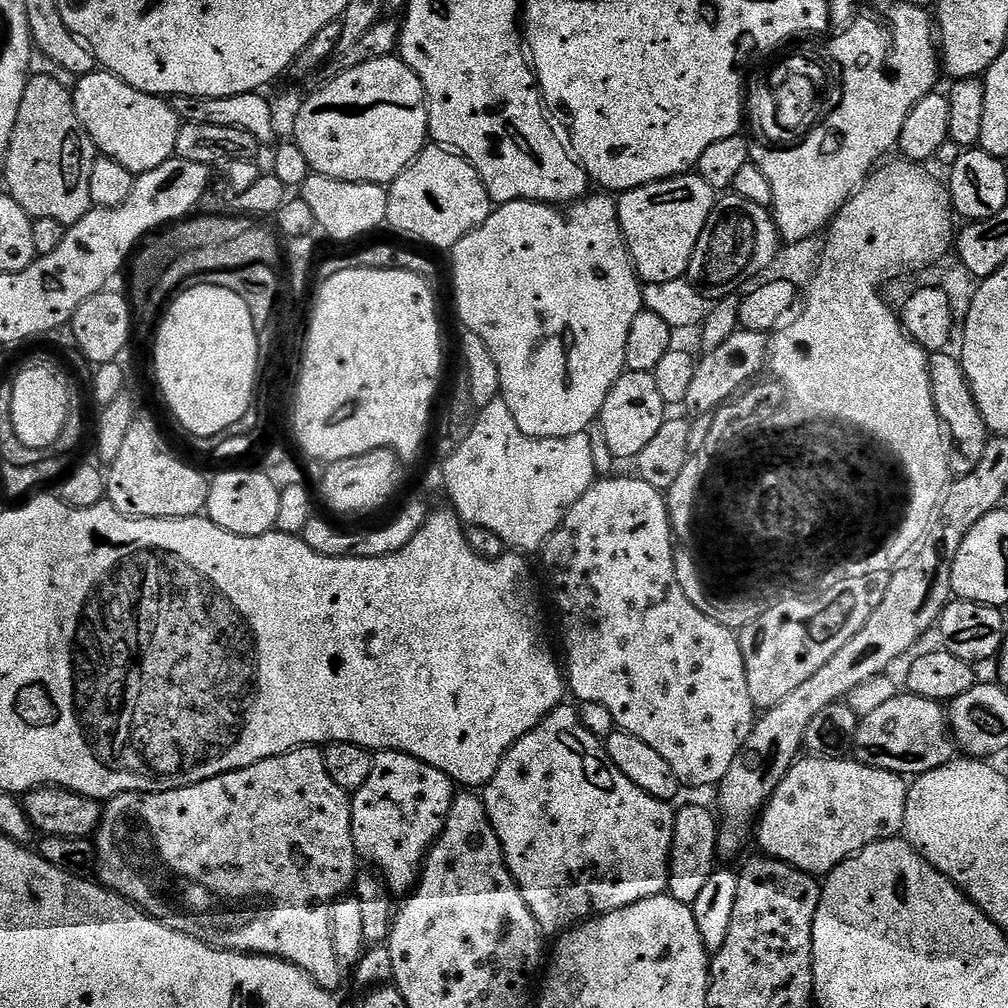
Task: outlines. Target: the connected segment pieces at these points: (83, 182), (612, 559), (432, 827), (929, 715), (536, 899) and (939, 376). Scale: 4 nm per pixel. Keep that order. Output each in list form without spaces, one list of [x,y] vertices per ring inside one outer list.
[[[33,75],[26,86],[26,94],[22,94],[22,106],[18,106],[18,122],[14,122],[6,166],[2,170],[2,176],[8,183],[7,195],[13,196],[18,206],[36,220],[56,220],[65,226],[74,225],[93,207],[90,170],[97,159],[96,145],[78,122],[71,91],[54,78]]]
[[[631,475],[620,476],[617,480],[603,480],[597,479],[591,488],[586,490],[586,494],[582,494],[582,498],[578,498],[573,502],[568,513],[564,515],[564,521],[559,524],[556,531],[553,532],[552,537],[544,543],[542,555],[544,555],[544,572],[548,575],[548,580],[552,583],[552,592],[556,595],[556,608],[560,611],[560,628],[564,631],[564,660],[566,665],[566,684],[572,692],[584,704],[597,704],[600,708],[605,708],[606,711],[612,715],[612,720],[617,729],[621,732],[629,732],[634,738],[638,738],[642,742],[646,742],[646,746],[650,746],[650,750],[658,750],[658,754],[662,754],[662,758],[666,758],[666,762],[670,762],[670,770],[674,770],[674,774],[679,778],[681,785],[692,788],[708,788],[719,785],[722,778],[726,778],[726,770],[730,770],[730,762],[734,762],[734,758],[742,750],[742,746],[746,742],[746,738],[750,738],[750,730],[752,729],[754,721],[757,719],[758,712],[750,698],[750,690],[746,686],[746,666],[742,658],[742,650],[740,649],[740,637],[735,631],[724,628],[725,626],[719,620],[712,620],[706,614],[702,614],[702,610],[698,610],[690,602],[690,598],[686,598],[686,594],[682,594],[682,586],[678,586],[678,578],[676,577],[676,552],[672,548],[672,540],[674,541],[674,533],[672,531],[672,522],[668,519],[668,501],[665,493],[661,489],[650,486],[650,482],[633,478]]]
[[[377,751],[370,778],[351,797],[352,837],[357,853],[373,864],[389,893],[411,893],[420,879],[424,857],[440,837],[452,809],[454,782],[442,770],[405,752]]]
[[[898,694],[866,714],[856,725],[855,759],[860,763],[915,778],[930,770],[938,770],[954,759],[954,737],[948,727],[945,705],[938,700]]]
[[[569,706],[555,708],[546,718],[534,726],[519,740],[513,748],[502,758],[494,778],[485,784],[482,789],[482,799],[484,809],[492,823],[492,829],[498,834],[498,842],[504,851],[504,860],[508,864],[510,874],[526,902],[530,906],[530,914],[538,922],[541,932],[545,934],[563,934],[569,928],[577,927],[581,922],[595,917],[597,914],[613,912],[619,908],[625,908],[631,904],[642,902],[646,898],[665,895],[668,886],[668,860],[672,857],[672,839],[674,838],[674,822],[676,821],[676,812],[671,803],[654,798],[646,794],[626,774],[613,768],[607,755],[603,743],[596,741],[596,736],[590,729],[584,728],[580,721],[580,716]]]
[[[947,351],[935,353],[928,361],[928,373],[932,383],[934,406],[936,413],[940,416],[941,425],[953,441],[956,439],[960,443],[958,446],[960,453],[957,455],[955,453],[951,457],[950,470],[953,475],[962,477],[972,473],[980,464],[984,453],[987,451],[990,436],[982,414],[974,402],[972,391],[967,378],[964,376],[964,370],[960,366],[959,359],[955,355],[948,355]]]

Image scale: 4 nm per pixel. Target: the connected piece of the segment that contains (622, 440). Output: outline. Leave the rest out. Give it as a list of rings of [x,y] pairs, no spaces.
[[[625,371],[610,390],[598,417],[598,428],[604,431],[604,444],[616,456],[634,458],[658,434],[666,419],[666,405],[658,394],[655,375],[651,372]]]

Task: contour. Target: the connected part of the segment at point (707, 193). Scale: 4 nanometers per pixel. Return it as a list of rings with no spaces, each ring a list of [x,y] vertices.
[[[699,174],[673,176],[671,180],[647,184],[619,197],[616,213],[624,245],[628,247],[637,276],[645,285],[665,284],[687,277],[694,246],[698,246],[698,238],[714,211],[715,200],[718,200],[717,193]]]

